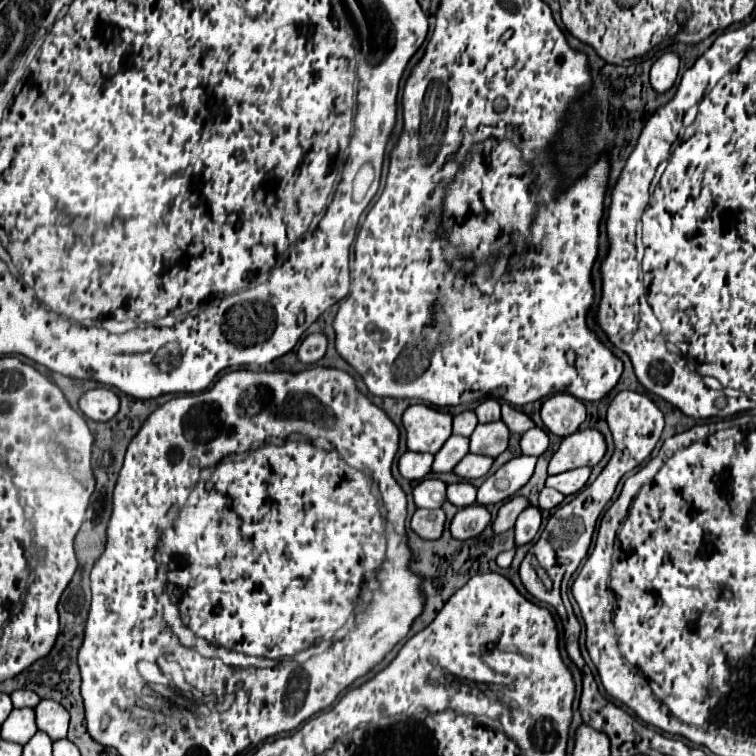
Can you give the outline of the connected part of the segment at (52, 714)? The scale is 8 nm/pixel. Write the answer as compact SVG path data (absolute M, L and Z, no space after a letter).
M40 700L40 704L34 708L34 712L36 712L38 730L46 732L52 740L66 738L70 716L62 704L58 704L54 700Z

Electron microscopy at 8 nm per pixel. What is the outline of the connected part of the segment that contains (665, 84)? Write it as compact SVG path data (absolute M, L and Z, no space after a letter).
M664 54L654 62L650 70L650 82L658 94L666 94L674 86L678 78L678 66L680 58L676 54Z

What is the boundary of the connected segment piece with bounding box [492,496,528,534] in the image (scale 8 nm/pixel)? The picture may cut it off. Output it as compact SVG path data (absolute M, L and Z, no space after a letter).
M514 496L512 500L508 500L504 506L500 506L496 520L492 522L492 530L494 534L502 534L510 528L514 528L514 522L518 518L518 514L528 506L528 500L522 496Z

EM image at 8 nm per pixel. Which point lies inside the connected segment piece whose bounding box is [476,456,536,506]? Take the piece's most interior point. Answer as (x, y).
(508, 479)

